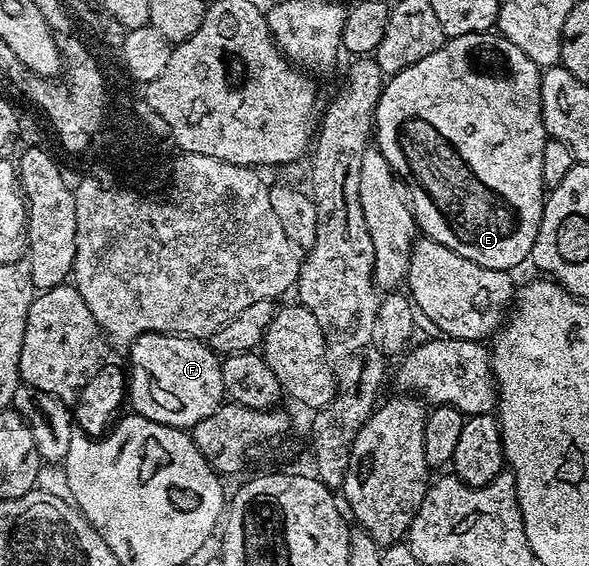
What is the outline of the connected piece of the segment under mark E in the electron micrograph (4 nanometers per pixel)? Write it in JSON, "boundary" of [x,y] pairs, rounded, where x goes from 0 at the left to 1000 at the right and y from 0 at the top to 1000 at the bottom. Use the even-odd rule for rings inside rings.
{"boundary":[[[844,57],[823,60],[796,60],[795,64],[774,64],[759,67],[757,76],[733,99],[720,99],[699,120],[686,120],[686,127],[667,133],[650,150],[649,168],[635,193],[635,219],[632,244],[638,261],[671,295],[691,293],[696,307],[705,314],[708,327],[722,337],[727,350],[740,360],[747,375],[737,396],[723,403],[725,419],[730,419],[756,438],[779,447],[789,458],[806,466],[820,468],[822,473],[871,479],[871,470],[879,470],[898,458],[903,445],[903,431],[910,424],[910,410],[917,403],[920,387],[920,359],[924,355],[924,330],[920,327],[920,306],[917,290],[924,290],[924,254],[930,249],[927,221],[920,210],[920,178],[917,177],[917,141],[920,124],[903,106],[869,78],[868,71],[852,65]]]}

